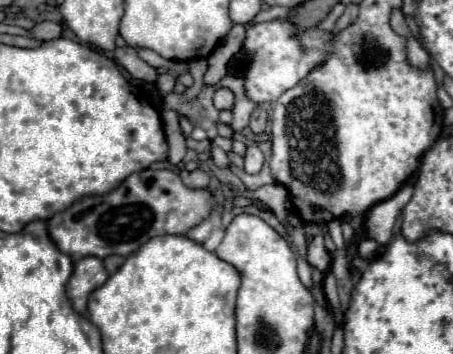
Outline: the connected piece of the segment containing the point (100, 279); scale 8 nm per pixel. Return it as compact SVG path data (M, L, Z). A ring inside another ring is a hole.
M85 257L75 263L73 273L67 281L67 297L71 307L79 313L87 313L87 299L93 293L93 289L101 287L107 281L107 271L103 267L103 261L97 257Z

